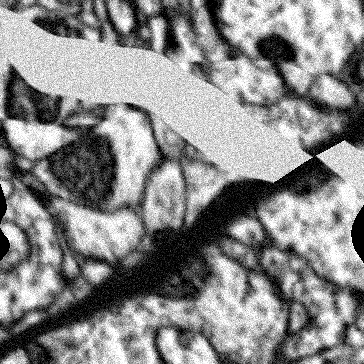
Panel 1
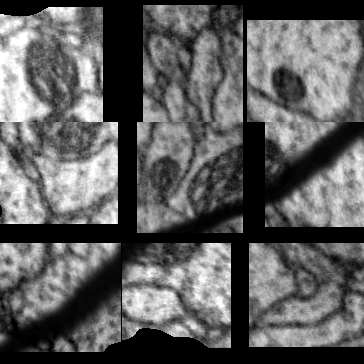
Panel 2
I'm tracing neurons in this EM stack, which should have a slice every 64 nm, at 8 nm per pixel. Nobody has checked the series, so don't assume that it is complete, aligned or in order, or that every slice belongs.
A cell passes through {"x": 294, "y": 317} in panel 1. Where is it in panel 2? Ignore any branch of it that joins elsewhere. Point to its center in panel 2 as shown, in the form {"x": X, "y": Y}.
{"x": 306, "y": 283}

